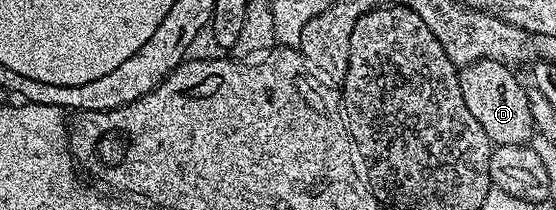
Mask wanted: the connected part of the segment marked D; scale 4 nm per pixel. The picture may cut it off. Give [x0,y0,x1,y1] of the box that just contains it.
[458,60,536,146]

